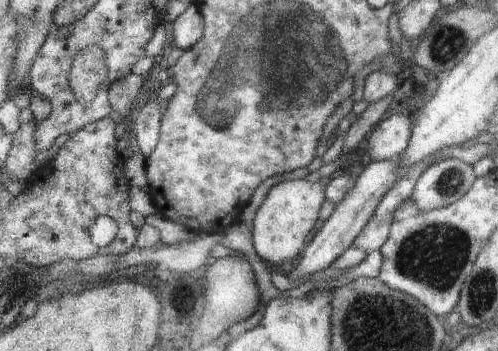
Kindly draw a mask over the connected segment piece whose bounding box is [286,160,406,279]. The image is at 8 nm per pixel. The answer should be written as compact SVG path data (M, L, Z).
M366 160L363 171L348 189L345 197L335 206L334 212L324 221L320 230L309 238L300 263L297 266L288 266L286 274L293 279L328 269L344 251L352 246L353 240L372 218L381 198L399 181L401 172L404 170L406 168L396 160Z

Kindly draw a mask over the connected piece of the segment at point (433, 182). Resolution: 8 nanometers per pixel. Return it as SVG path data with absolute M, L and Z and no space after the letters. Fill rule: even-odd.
M442 159L430 165L416 181L411 203L427 211L460 200L477 179L473 165L458 159Z

